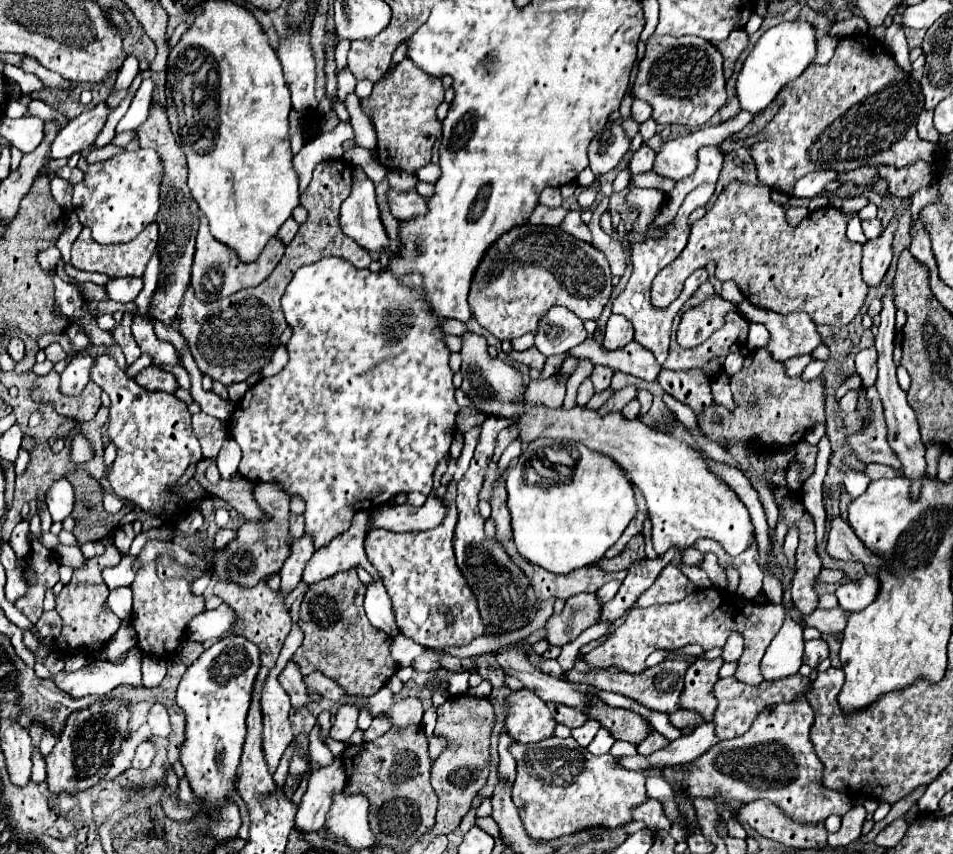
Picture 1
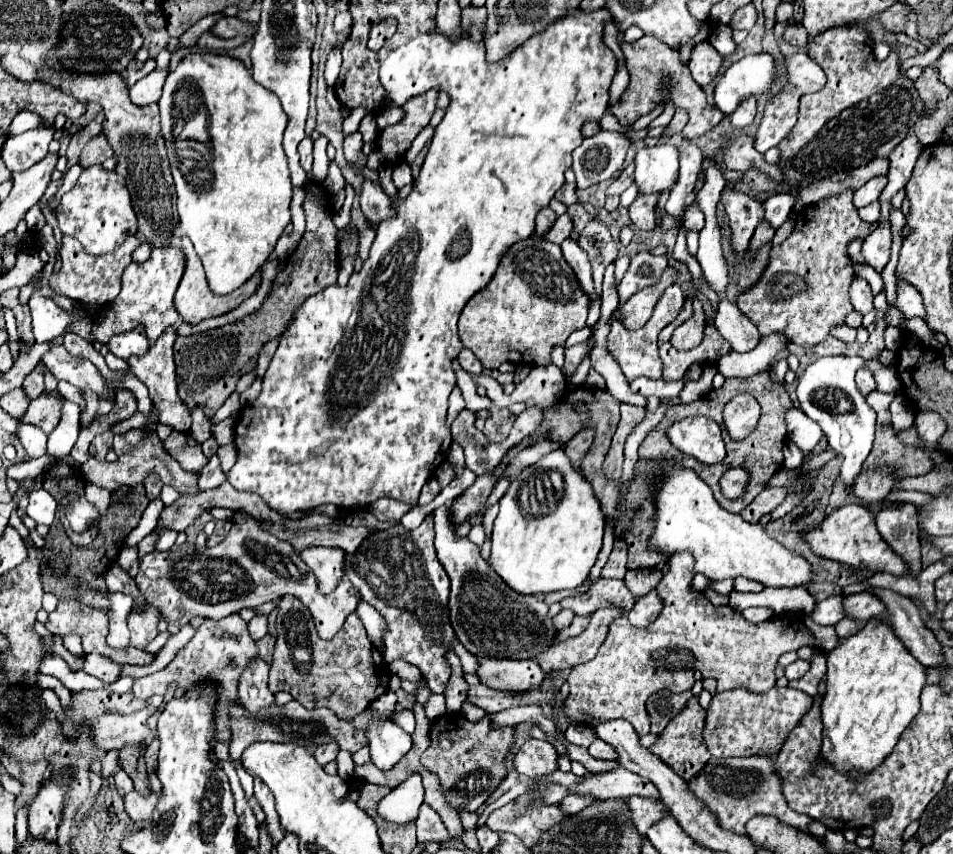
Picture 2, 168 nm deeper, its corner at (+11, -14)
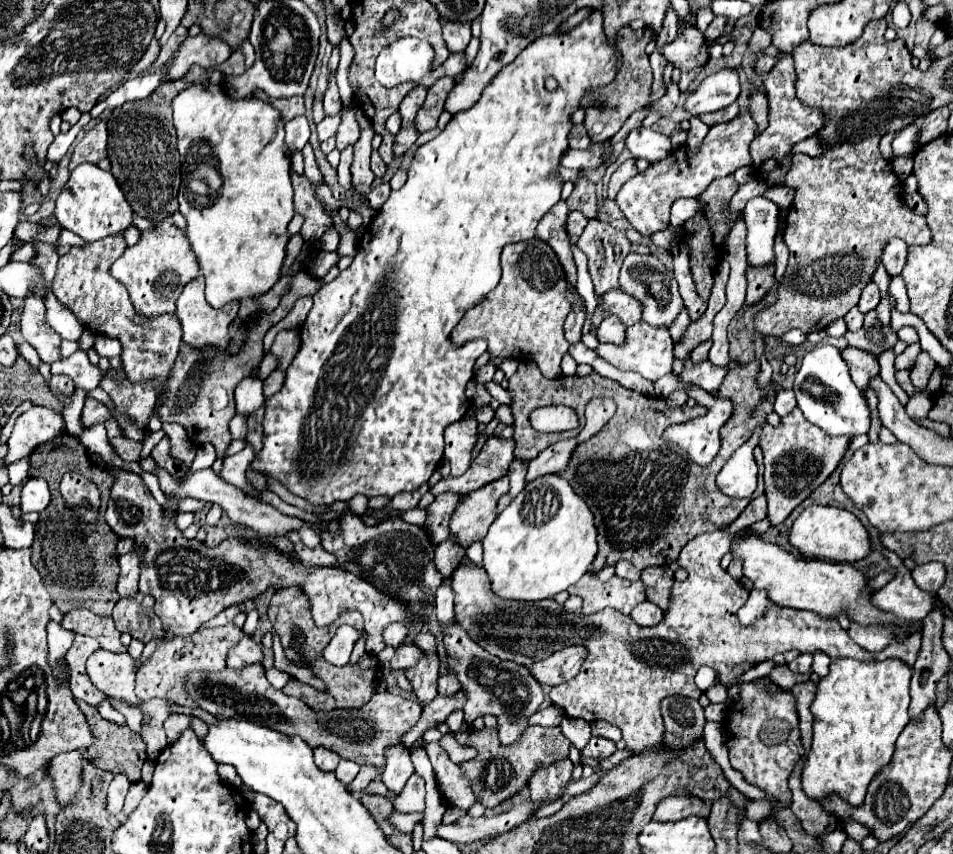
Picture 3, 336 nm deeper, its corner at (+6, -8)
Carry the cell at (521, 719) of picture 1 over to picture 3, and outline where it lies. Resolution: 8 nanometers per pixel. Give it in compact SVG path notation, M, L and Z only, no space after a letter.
M569 758L537 770L533 774L533 778L529 780L529 792L531 792L531 800L539 800L539 802L553 802L559 798L559 792L563 792L563 788L567 788L567 784L571 782L571 772L573 772L573 764Z

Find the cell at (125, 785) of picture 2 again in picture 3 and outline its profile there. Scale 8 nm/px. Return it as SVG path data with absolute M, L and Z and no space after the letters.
M117 774L117 776L113 778L113 782L111 782L111 786L109 786L109 792L107 792L107 812L109 812L109 814L113 814L113 816L121 814L121 810L123 810L123 800L125 800L125 796L127 796L129 786L131 786L131 782L129 782L127 776Z

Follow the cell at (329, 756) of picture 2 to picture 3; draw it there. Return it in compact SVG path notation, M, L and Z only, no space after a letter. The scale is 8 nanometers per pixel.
M315 748L313 750L313 756L315 756L315 764L323 770L323 772L333 772L339 764L339 756L327 748Z

